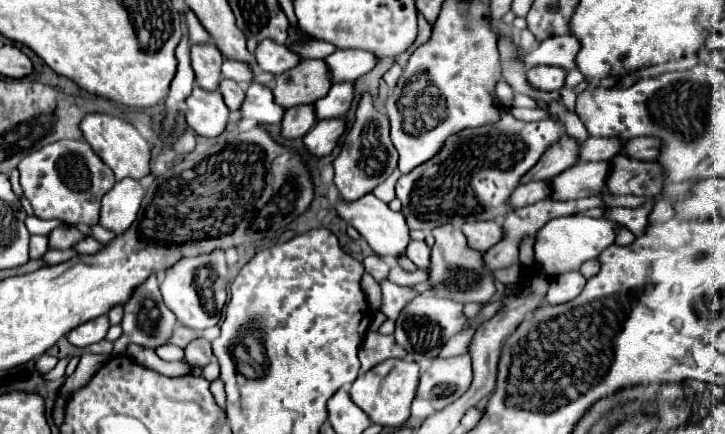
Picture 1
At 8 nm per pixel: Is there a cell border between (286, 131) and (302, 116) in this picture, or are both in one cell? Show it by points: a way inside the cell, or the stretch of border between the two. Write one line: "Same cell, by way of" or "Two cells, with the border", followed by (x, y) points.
Same cell, by way of (295, 125)

